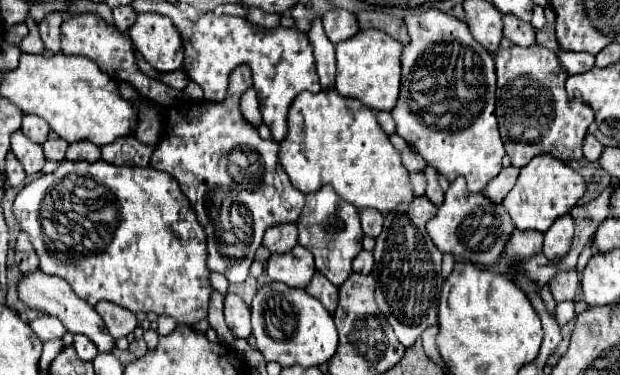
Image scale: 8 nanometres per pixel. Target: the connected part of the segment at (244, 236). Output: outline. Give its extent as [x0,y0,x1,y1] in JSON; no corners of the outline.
[150,66,304,284]

